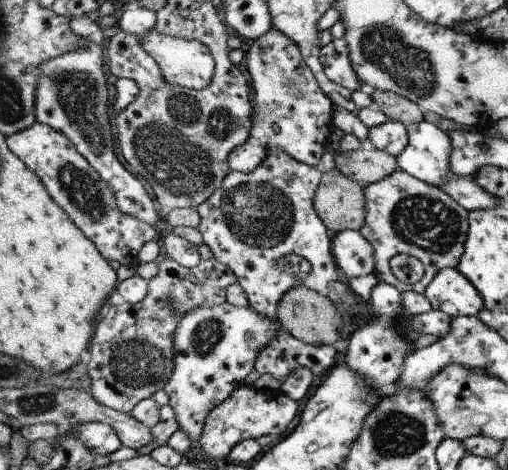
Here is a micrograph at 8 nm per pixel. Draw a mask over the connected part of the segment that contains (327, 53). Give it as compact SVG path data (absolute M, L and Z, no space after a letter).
M344 38L334 39L331 43L322 46L320 51L320 61L324 65L324 71L330 79L337 85L345 86L349 91L370 91L366 88L357 73L351 67L349 61L349 49Z

